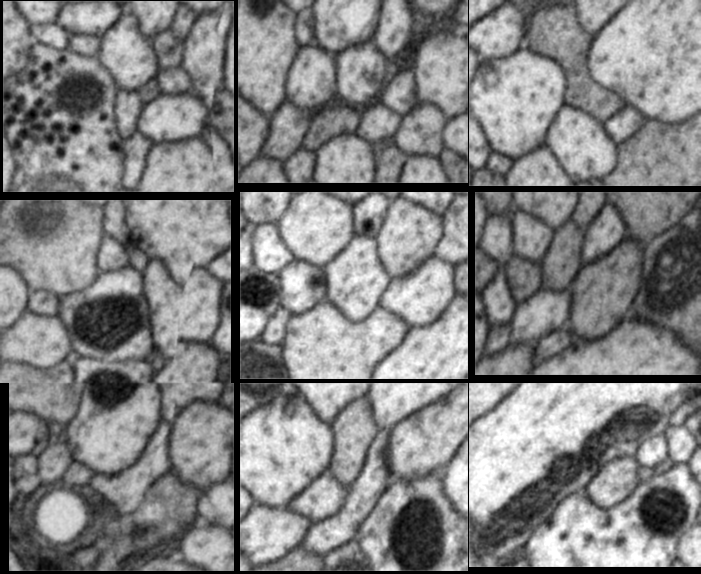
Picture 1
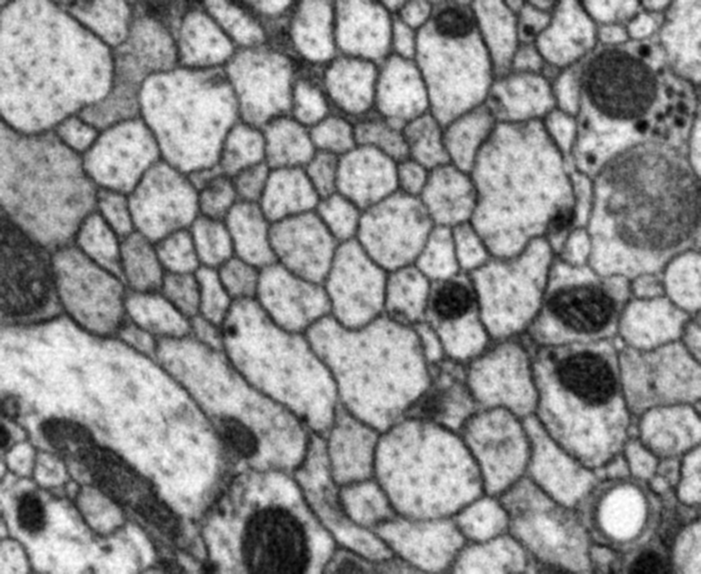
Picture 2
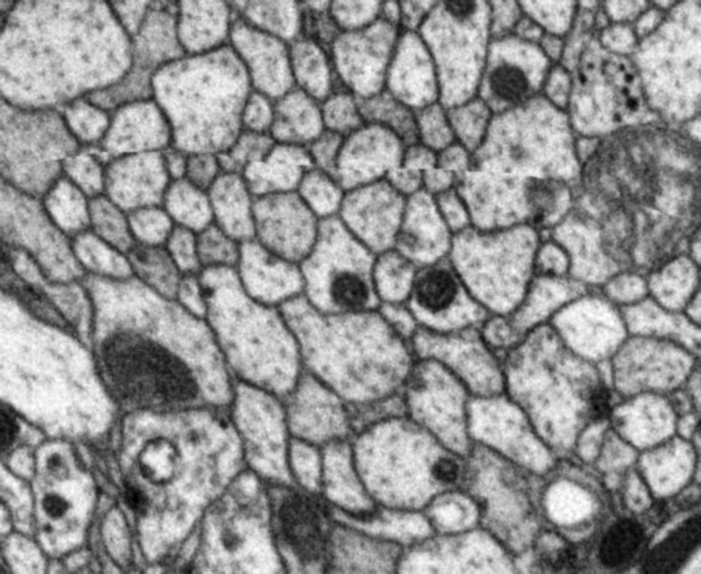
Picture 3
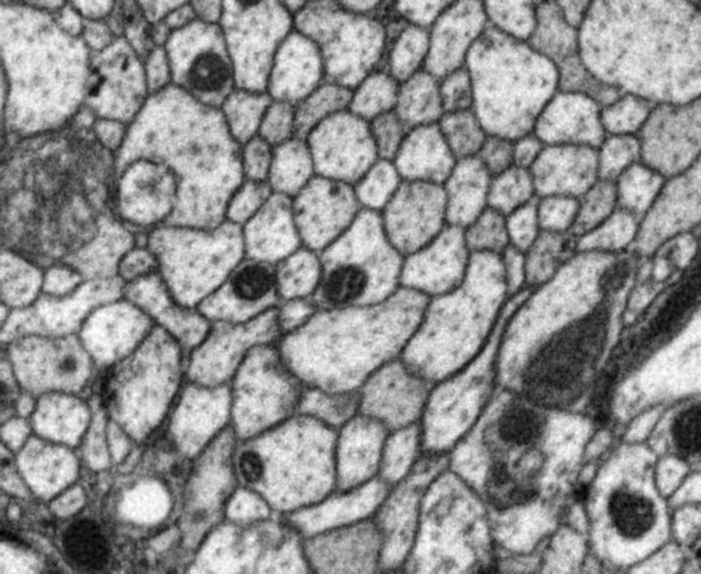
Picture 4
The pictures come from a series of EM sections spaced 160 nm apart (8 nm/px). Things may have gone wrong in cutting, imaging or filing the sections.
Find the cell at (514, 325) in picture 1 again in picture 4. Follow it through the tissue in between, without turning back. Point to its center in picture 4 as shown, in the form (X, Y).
(616, 234)

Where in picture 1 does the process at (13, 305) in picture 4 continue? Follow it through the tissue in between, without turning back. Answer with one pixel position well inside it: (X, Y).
(1, 299)

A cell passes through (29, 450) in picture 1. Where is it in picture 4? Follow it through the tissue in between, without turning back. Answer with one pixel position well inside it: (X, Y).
(62, 418)

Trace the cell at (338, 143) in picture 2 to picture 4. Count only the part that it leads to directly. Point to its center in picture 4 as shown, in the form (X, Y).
(377, 93)

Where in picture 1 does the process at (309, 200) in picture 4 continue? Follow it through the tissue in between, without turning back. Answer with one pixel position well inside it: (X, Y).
(316, 227)

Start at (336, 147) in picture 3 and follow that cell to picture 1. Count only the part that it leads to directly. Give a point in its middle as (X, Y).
(389, 160)

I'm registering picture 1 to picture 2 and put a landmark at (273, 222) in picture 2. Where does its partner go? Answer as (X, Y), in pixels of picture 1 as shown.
(439, 205)

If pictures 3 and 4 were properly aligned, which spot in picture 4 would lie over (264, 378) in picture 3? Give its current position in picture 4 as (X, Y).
(433, 377)

